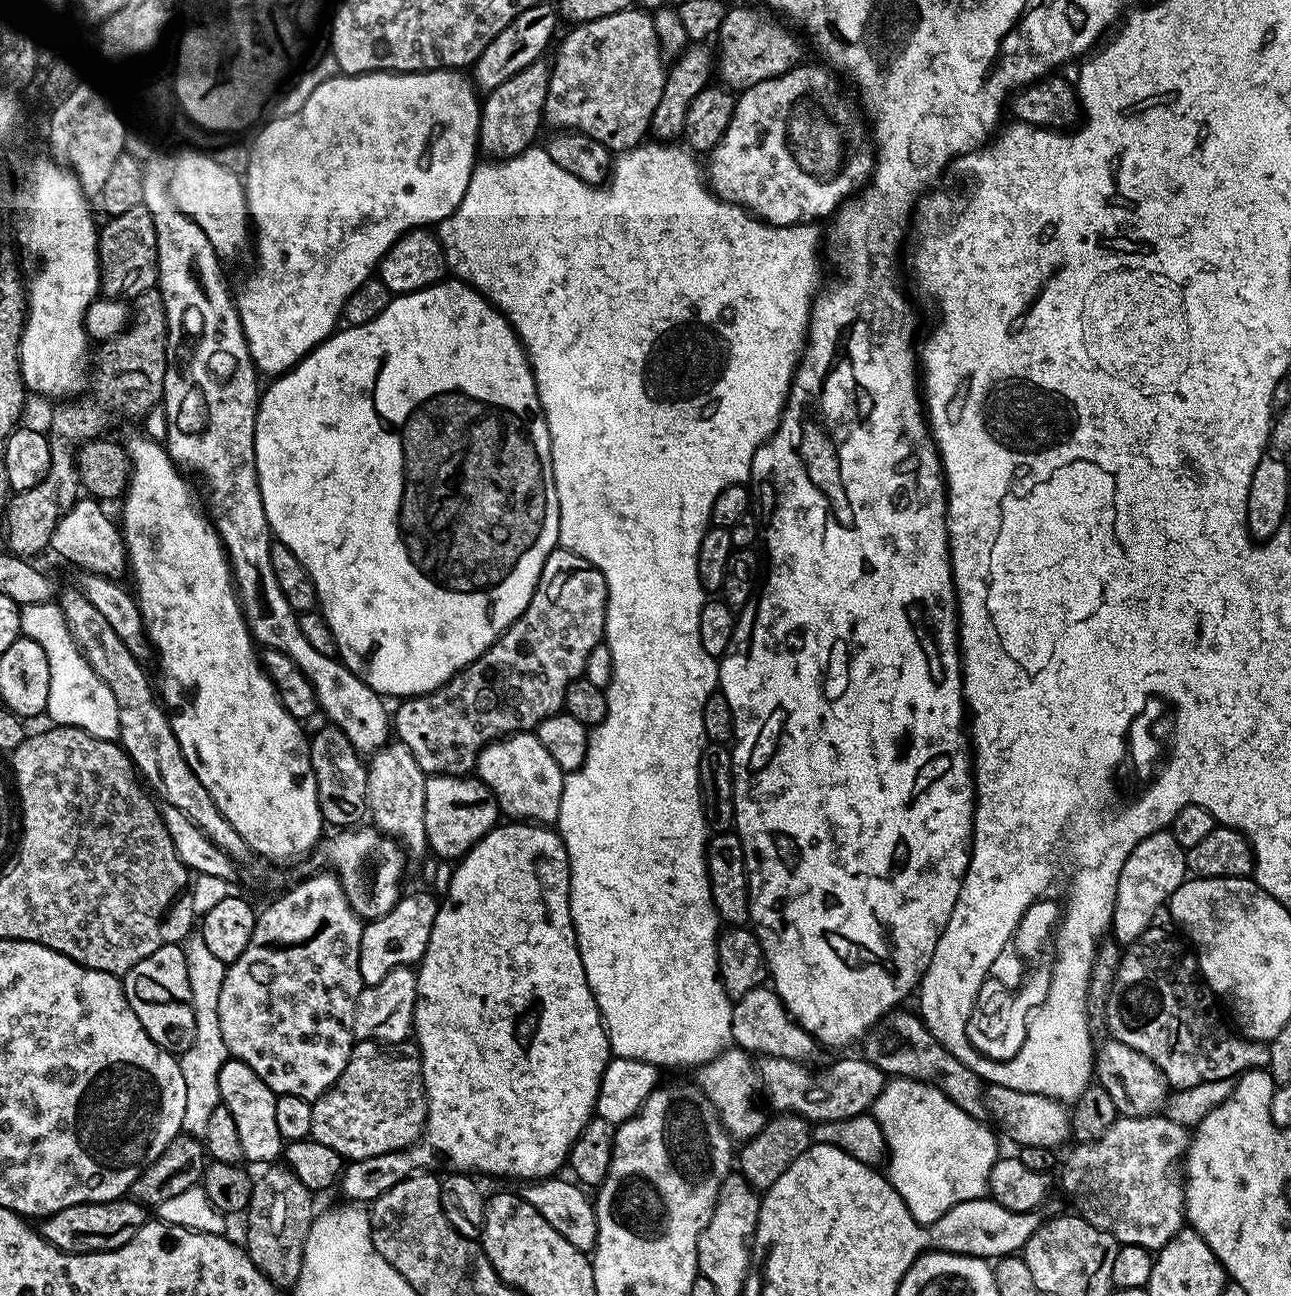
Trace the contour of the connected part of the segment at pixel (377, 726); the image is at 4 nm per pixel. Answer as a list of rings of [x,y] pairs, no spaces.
[[[151,164],[145,167],[142,174],[142,206],[154,218],[158,246],[156,274],[168,323],[168,369],[162,401],[164,416],[168,419],[168,455],[181,469],[193,468],[204,483],[202,496],[206,501],[206,511],[220,541],[224,543],[224,551],[228,553],[228,565],[232,568],[240,609],[244,612],[244,621],[248,624],[253,641],[264,648],[282,650],[294,658],[294,662],[298,662],[298,670],[302,670],[302,674],[310,678],[310,686],[314,686],[314,694],[320,703],[319,711],[325,712],[332,719],[329,721],[340,728],[342,734],[346,734],[346,738],[350,738],[352,745],[362,754],[375,754],[389,743],[394,732],[390,708],[384,705],[387,704],[385,697],[366,686],[366,682],[355,676],[336,656],[322,654],[303,636],[300,617],[290,606],[282,586],[278,586],[278,578],[274,578],[274,566],[270,562],[274,537],[262,506],[256,465],[256,409],[260,407],[262,384],[256,381],[258,369],[244,337],[240,311],[236,308],[233,293],[228,293],[228,284],[220,269],[222,258],[214,250],[210,238],[202,234],[202,226],[186,218],[186,214],[174,206],[174,198],[170,194],[172,173],[169,165]]]

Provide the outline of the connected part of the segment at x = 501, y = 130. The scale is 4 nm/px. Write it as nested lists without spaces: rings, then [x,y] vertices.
[[[541,58],[530,62],[526,70],[518,70],[514,78],[502,82],[493,92],[487,93],[482,100],[480,113],[481,153],[489,152],[492,158],[511,158],[521,156],[527,148],[537,143],[536,135],[540,132],[540,124],[544,120],[544,107],[548,83],[552,73],[551,63]]]

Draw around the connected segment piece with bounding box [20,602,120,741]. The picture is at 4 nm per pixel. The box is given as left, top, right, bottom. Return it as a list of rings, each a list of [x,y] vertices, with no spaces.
[[[59,603],[25,604],[20,610],[20,630],[27,639],[38,642],[46,650],[46,662],[50,662],[50,698],[46,716],[56,726],[81,728],[99,740],[119,741],[120,722],[118,702],[110,692],[110,686],[98,678],[90,662],[81,652]]]

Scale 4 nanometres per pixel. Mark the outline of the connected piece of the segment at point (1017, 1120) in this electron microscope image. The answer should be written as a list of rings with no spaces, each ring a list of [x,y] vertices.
[[[988,1084],[984,1097],[988,1103],[991,1123],[1001,1133],[1004,1131],[1016,1143],[1016,1146],[1046,1146],[1056,1150],[1059,1149],[1059,1144],[1070,1140],[1072,1113],[1065,1101],[1033,1092],[1014,1090],[1010,1086],[1001,1084]]]

